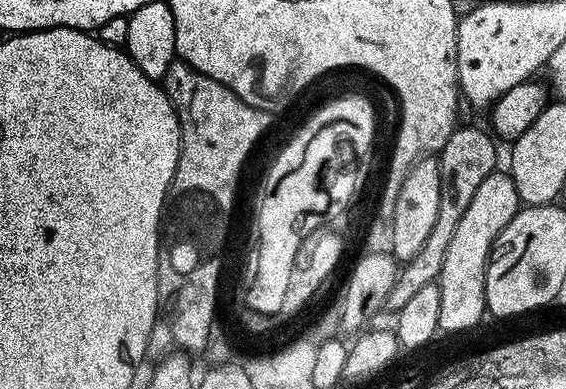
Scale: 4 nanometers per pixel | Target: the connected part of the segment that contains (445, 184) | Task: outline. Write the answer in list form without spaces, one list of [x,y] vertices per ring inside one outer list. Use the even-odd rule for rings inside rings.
[[[455,126],[452,137],[444,141],[441,151],[437,152],[438,168],[440,169],[440,213],[436,213],[436,225],[432,225],[432,233],[428,233],[428,241],[424,241],[424,249],[416,253],[399,270],[396,281],[392,285],[392,293],[388,293],[384,304],[385,310],[396,313],[404,309],[404,305],[418,290],[424,289],[424,285],[437,283],[438,276],[444,269],[444,253],[448,253],[448,244],[452,242],[452,236],[456,233],[456,225],[464,217],[468,204],[476,193],[476,188],[484,182],[499,166],[498,151],[494,148],[496,139],[485,126],[462,127]]]

